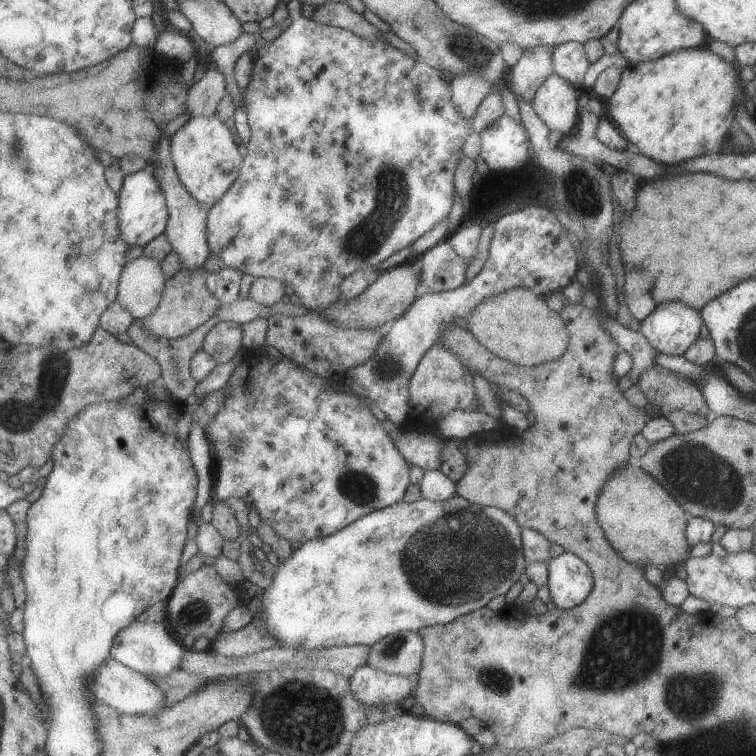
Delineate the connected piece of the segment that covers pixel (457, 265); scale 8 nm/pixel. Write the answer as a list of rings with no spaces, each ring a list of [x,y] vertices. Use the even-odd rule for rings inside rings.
[[[448,240],[442,241],[416,262],[422,271],[420,282],[427,285],[430,293],[461,288],[470,264],[459,256]]]

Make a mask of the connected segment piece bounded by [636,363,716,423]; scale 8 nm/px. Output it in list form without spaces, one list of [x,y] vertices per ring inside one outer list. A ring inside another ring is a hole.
[[[655,363],[641,373],[636,384],[648,404],[659,408],[663,416],[671,410],[683,410],[703,416],[708,423],[716,418],[692,381]]]

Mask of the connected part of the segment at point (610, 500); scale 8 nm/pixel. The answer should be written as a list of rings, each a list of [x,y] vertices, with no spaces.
[[[634,461],[609,474],[598,498],[597,518],[607,542],[625,562],[664,571],[681,566],[689,557],[692,547],[687,544],[684,529],[692,515],[684,512],[664,488],[639,470]]]

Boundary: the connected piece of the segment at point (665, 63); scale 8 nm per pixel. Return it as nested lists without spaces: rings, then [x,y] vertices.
[[[707,48],[675,50],[651,62],[627,65],[621,71],[619,86],[604,102],[606,116],[627,142],[637,147],[639,154],[649,156],[663,166],[675,166],[699,154],[717,148],[717,142],[727,134],[735,116],[735,106],[745,100],[738,70],[721,60]]]

